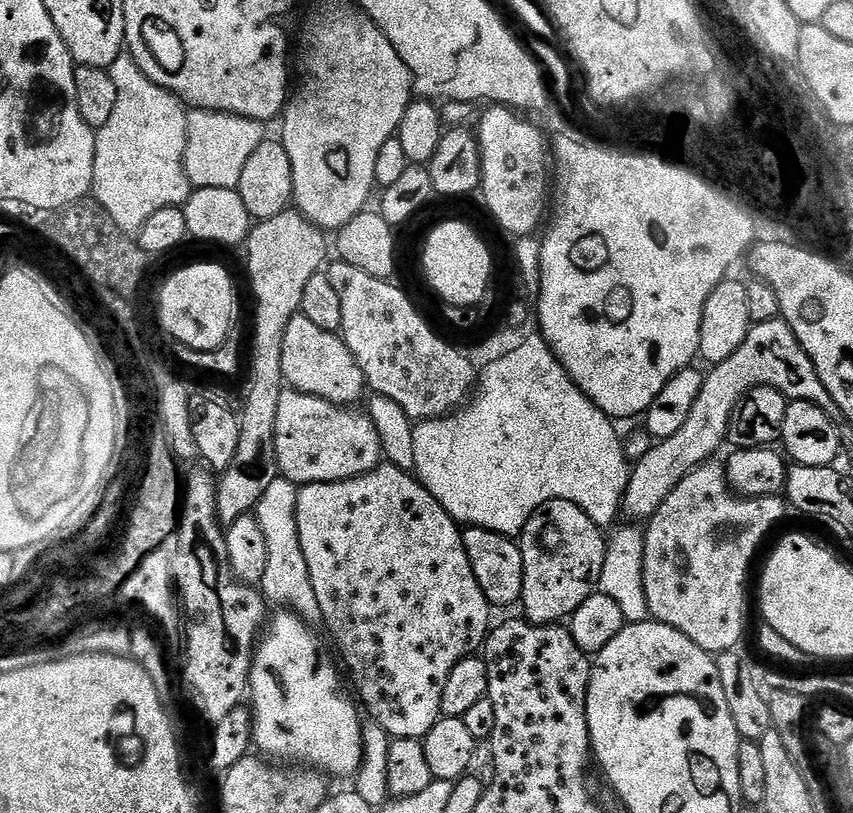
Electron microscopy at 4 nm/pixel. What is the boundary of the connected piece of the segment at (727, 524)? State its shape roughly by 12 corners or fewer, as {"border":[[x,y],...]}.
{"border":[[704,464],[644,532],[649,617],[713,654],[743,638],[780,496]]}

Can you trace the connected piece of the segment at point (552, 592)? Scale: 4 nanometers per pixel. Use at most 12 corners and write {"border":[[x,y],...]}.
{"border":[[546,502],[518,537],[520,604],[567,621],[597,591],[606,536]]}

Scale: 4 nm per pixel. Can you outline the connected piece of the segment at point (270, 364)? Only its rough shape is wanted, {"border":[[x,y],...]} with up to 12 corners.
{"border":[[296,210],[248,233],[252,381],[216,486],[225,526],[278,479],[282,342],[329,259]]}

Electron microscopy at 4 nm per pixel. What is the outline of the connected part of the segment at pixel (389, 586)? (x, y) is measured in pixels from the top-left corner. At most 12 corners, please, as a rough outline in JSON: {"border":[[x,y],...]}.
{"border":[[411,471],[298,491],[363,711],[442,718],[490,631],[461,525]]}

